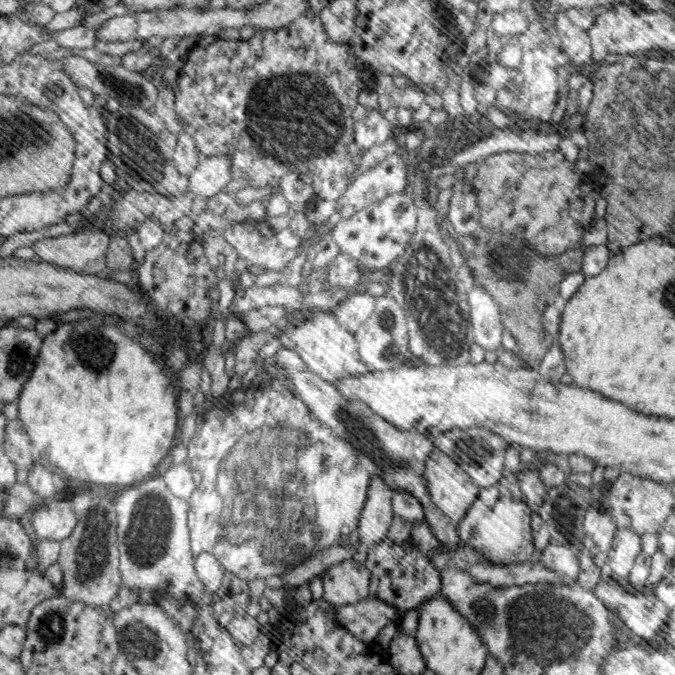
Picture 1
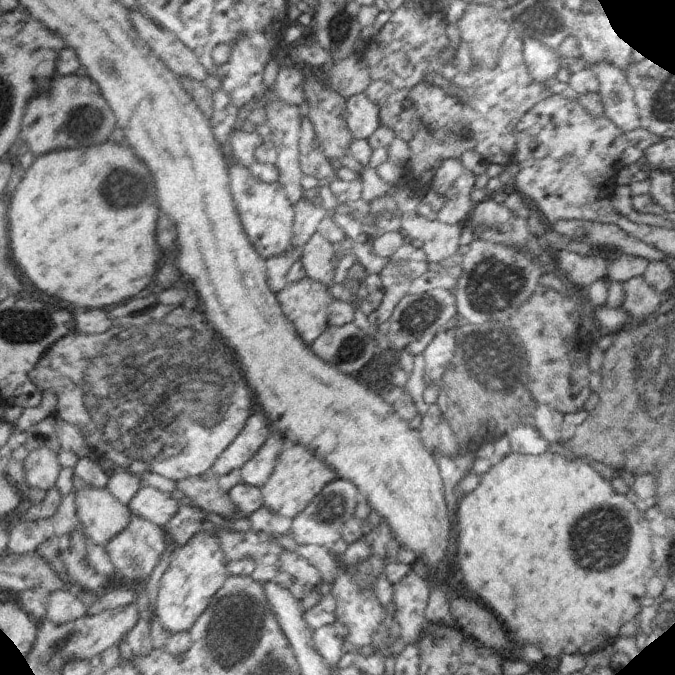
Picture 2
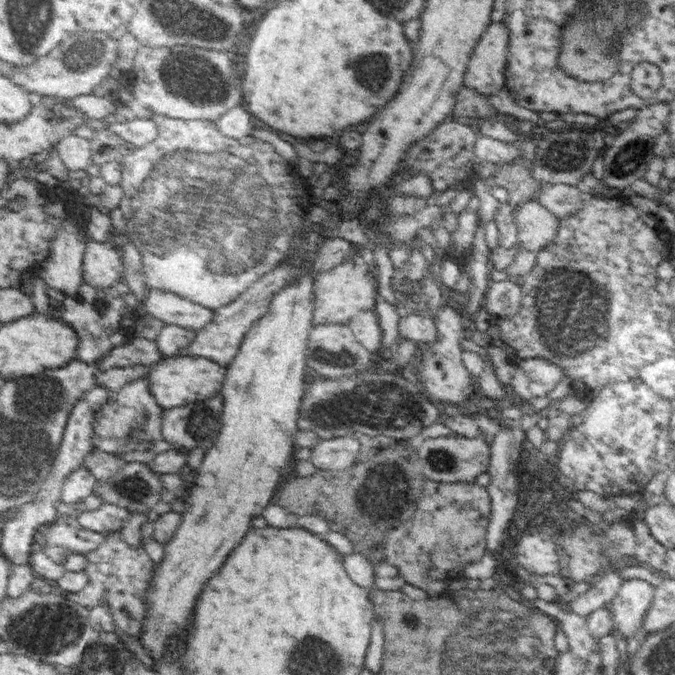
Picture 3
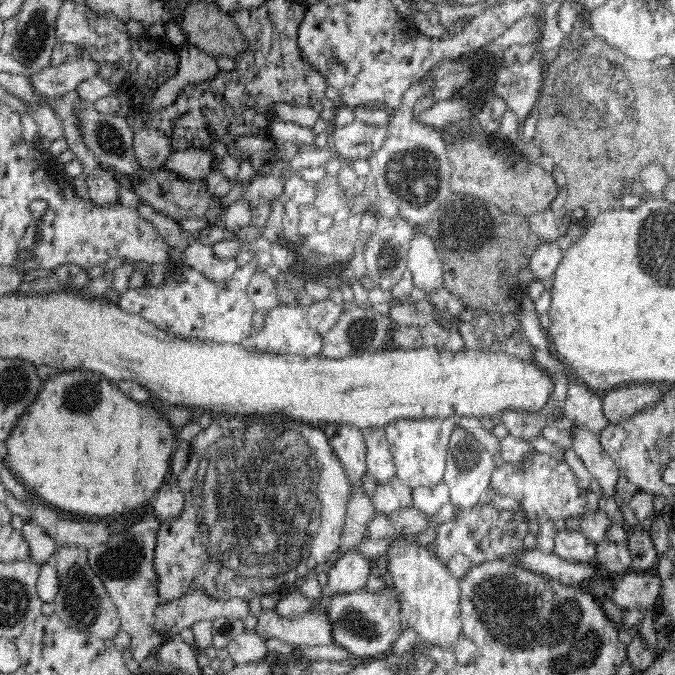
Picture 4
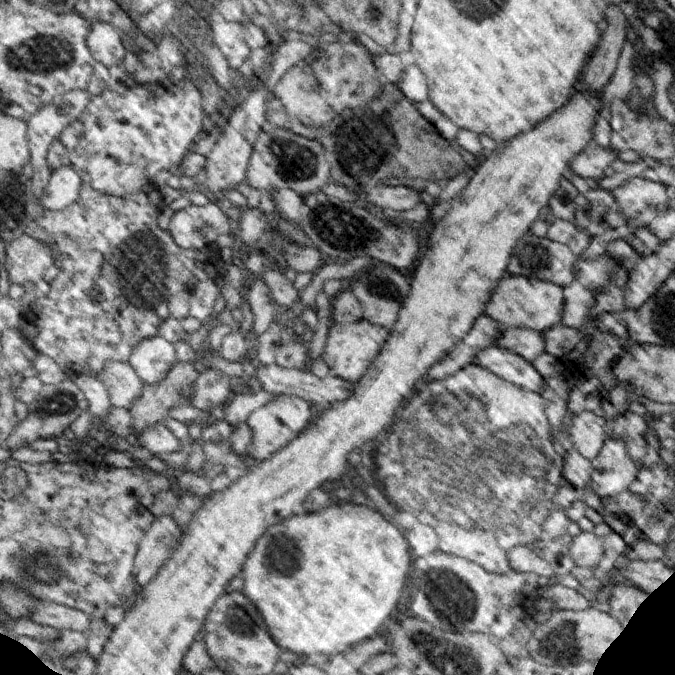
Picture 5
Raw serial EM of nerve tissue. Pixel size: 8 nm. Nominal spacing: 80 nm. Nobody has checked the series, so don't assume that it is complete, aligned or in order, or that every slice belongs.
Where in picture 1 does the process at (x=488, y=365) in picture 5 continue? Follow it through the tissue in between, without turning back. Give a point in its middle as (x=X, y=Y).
(x=375, y=520)

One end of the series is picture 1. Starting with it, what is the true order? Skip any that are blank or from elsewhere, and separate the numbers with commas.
1, 3, 5, 2, 4

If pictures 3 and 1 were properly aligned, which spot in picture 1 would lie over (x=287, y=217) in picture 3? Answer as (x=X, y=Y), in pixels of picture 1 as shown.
(x=261, y=413)

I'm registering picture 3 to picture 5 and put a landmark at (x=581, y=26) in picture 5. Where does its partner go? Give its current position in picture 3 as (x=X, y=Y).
(x=205, y=660)

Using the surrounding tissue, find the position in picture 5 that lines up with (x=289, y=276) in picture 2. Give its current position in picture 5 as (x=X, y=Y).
(x=327, y=376)

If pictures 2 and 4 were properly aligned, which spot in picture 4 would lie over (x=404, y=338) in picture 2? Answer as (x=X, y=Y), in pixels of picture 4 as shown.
(x=393, y=286)

